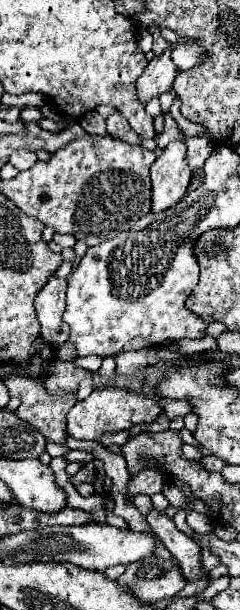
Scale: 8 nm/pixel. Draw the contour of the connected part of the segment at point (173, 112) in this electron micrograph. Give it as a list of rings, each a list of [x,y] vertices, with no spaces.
[[[175,100],[175,102],[173,102],[173,106],[171,106],[169,110],[170,115],[173,116],[173,119],[176,121],[180,129],[188,137],[196,137],[199,134],[204,133],[206,129],[203,126],[192,123],[181,115],[180,105],[180,100]]]

